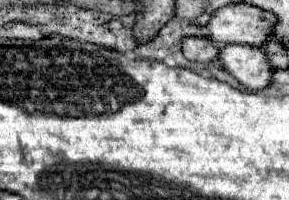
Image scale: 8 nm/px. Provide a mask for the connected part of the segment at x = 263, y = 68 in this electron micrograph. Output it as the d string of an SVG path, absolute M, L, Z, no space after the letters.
M225 45L219 53L219 63L247 89L259 91L271 83L273 67L261 47Z

